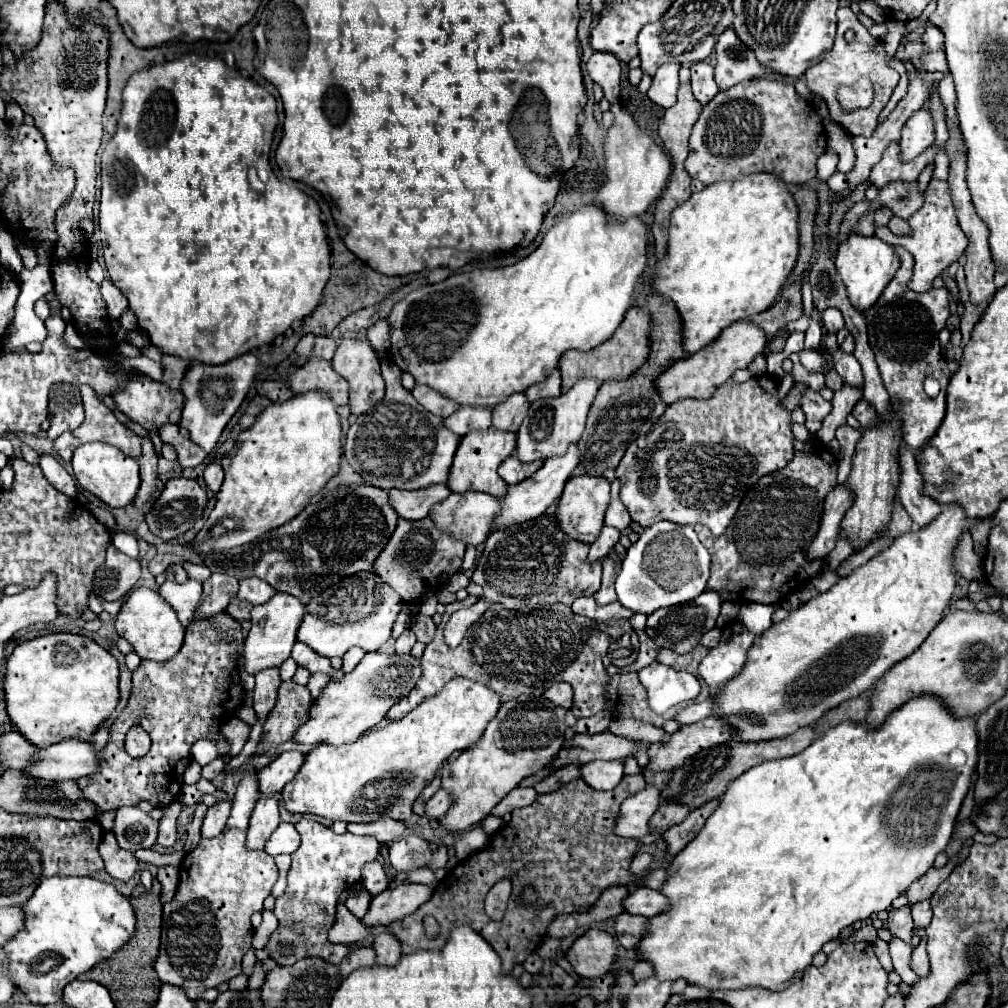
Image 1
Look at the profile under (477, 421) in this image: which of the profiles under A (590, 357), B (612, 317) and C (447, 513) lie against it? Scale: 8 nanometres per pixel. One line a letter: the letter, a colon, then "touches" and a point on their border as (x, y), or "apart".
A: apart
B: touches (477, 405)
C: apart

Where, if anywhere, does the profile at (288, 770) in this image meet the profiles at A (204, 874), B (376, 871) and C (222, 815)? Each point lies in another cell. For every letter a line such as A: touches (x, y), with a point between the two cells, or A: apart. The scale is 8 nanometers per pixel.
A: touches (258, 783)
B: apart
C: apart

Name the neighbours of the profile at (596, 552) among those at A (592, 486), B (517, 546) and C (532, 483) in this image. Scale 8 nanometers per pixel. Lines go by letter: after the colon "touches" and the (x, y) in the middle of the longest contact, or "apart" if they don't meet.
A: touches (598, 535)
B: touches (588, 559)
C: apart

